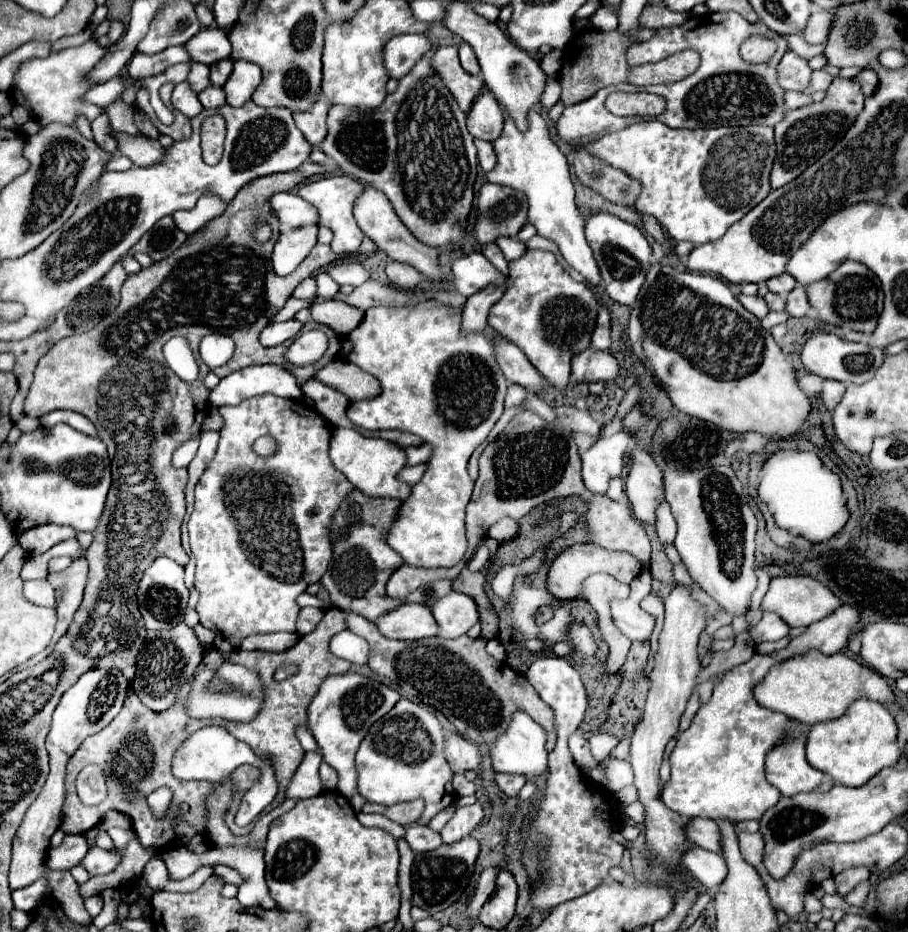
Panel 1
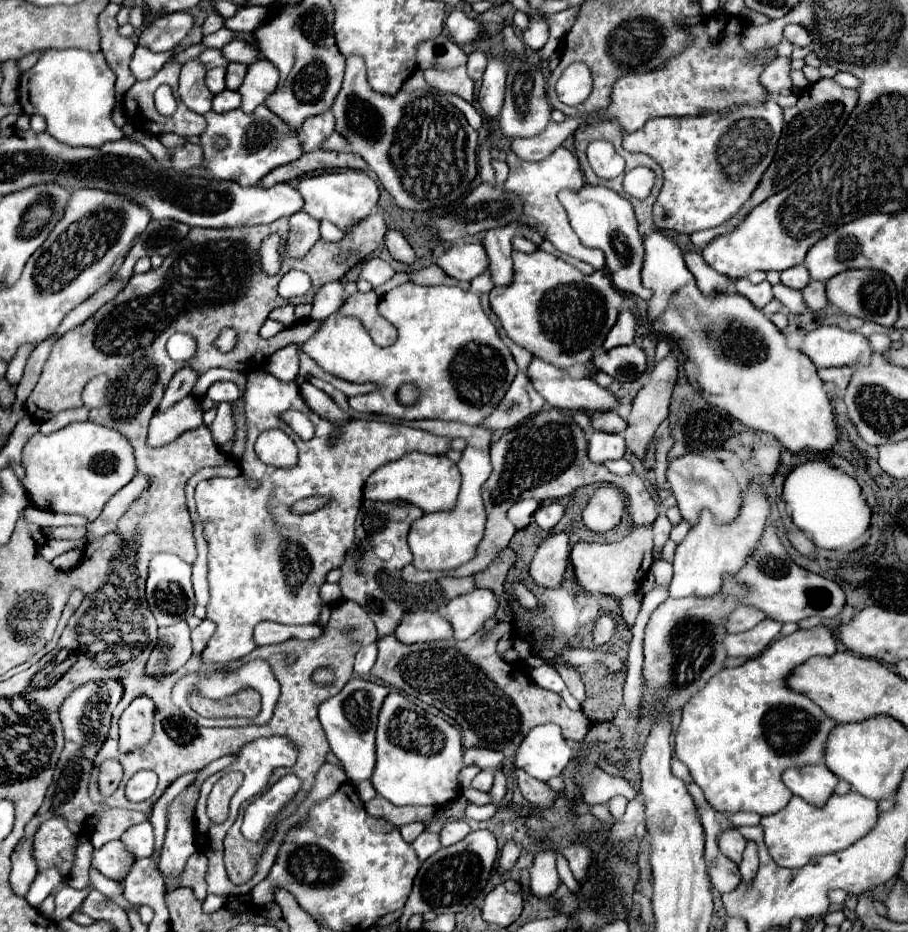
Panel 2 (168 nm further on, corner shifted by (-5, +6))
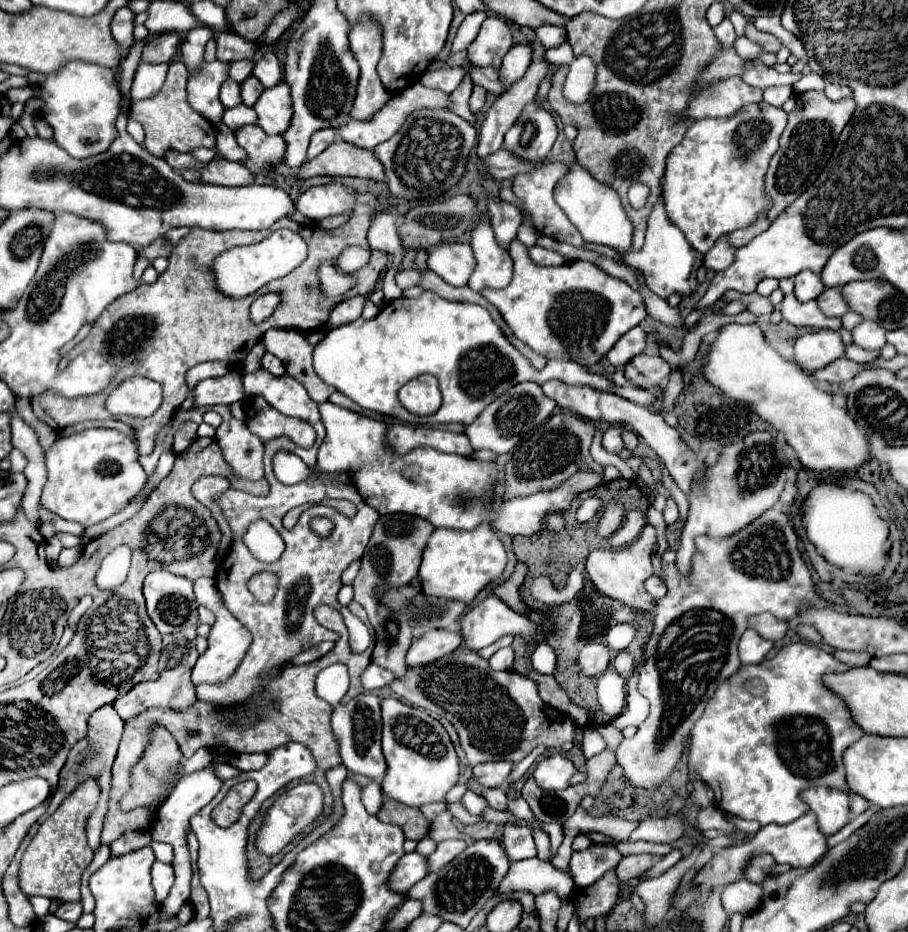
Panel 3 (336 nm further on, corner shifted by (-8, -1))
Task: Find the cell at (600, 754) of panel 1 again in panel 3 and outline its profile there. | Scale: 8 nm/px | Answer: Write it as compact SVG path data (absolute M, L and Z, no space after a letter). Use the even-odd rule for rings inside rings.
M552 754L536 764L534 770L534 780L538 786L546 792L552 790L563 790L568 786L568 778L574 774L574 764L562 756L562 754Z

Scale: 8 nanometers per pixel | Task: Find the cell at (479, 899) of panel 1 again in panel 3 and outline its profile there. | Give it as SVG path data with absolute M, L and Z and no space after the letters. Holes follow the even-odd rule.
M506 826L502 844L504 844L504 850L512 862L536 856L536 844L534 844L530 828Z

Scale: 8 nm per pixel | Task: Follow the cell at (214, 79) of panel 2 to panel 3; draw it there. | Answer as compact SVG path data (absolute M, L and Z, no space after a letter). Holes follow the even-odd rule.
M226 80L220 88L220 102L224 104L224 108L230 108L230 106L236 106L240 104L240 84L234 82L234 80Z

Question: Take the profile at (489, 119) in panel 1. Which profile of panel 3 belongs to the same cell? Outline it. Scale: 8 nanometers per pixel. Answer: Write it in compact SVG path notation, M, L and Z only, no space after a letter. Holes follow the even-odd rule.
M518 44L518 46L512 46L510 52L504 56L502 66L498 68L500 84L504 86L504 90L522 78L522 74L530 66L530 54L532 50L528 44Z

